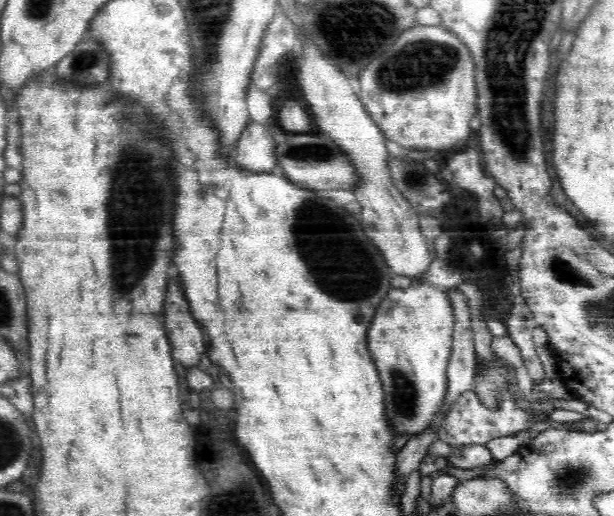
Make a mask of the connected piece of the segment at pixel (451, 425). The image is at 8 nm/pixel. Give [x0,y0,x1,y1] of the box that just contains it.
[438,391,544,449]

